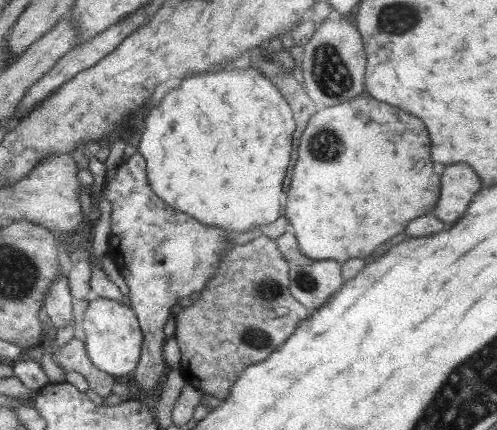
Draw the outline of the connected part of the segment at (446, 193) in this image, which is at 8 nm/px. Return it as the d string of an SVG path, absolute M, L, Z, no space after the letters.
M467 163L447 165L441 175L441 197L433 215L448 224L461 217L471 201L471 197L479 191L481 181L477 173Z

